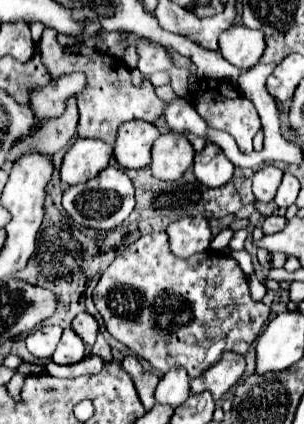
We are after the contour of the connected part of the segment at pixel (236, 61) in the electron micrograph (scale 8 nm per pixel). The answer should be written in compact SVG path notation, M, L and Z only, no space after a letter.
M235 24L219 36L219 52L233 66L241 70L251 68L265 52L265 36L243 24Z

